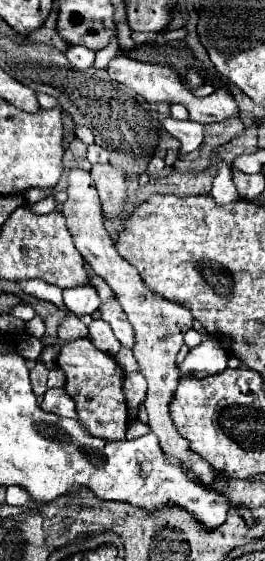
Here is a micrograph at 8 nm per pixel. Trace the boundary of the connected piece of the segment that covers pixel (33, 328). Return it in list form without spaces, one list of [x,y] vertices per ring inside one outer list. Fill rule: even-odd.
[[[35,316],[33,320],[29,320],[29,322],[25,324],[25,332],[41,338],[41,336],[45,334],[45,322],[43,322],[43,318],[41,318],[41,316]]]

